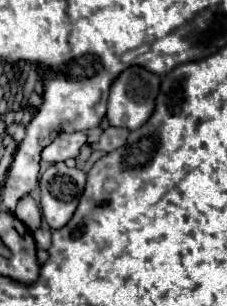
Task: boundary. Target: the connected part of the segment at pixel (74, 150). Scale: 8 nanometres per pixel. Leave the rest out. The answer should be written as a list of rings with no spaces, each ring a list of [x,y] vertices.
[[[77,132],[77,134],[59,134],[47,148],[43,148],[41,158],[49,164],[65,162],[67,158],[77,158],[81,148],[87,146],[87,134]]]

